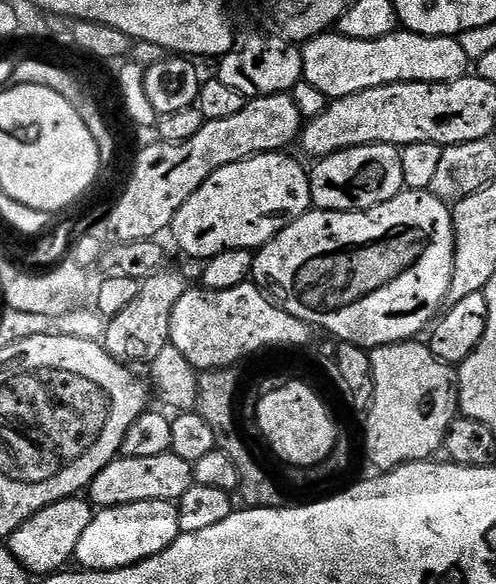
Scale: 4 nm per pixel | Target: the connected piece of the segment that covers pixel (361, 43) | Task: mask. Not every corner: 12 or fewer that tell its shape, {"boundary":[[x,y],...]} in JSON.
{"boundary":[[397,30],[303,45],[303,79],[332,100],[469,75],[459,39]]}

